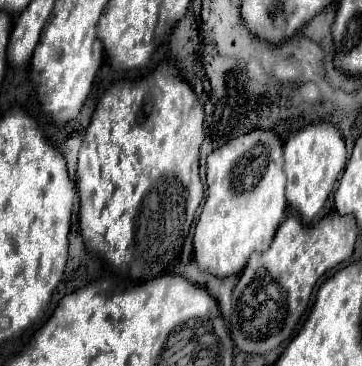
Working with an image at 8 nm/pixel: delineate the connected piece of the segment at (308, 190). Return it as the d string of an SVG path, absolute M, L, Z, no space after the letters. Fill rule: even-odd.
M328 122L310 124L288 138L284 144L284 172L288 176L286 198L292 208L302 216L302 224L310 224L314 216L322 210L328 194L334 188L334 182L346 166L346 146L344 138L336 126Z

